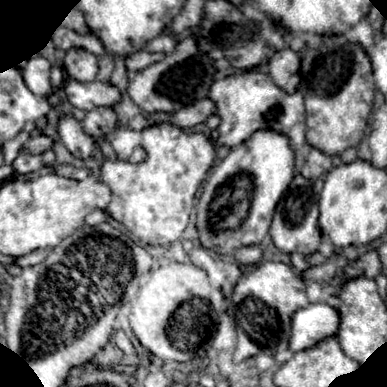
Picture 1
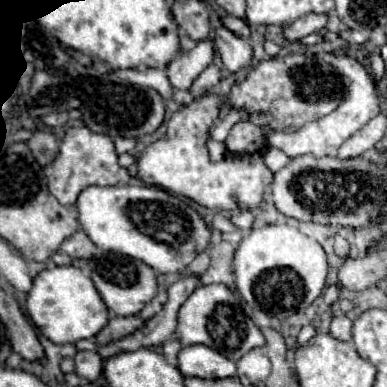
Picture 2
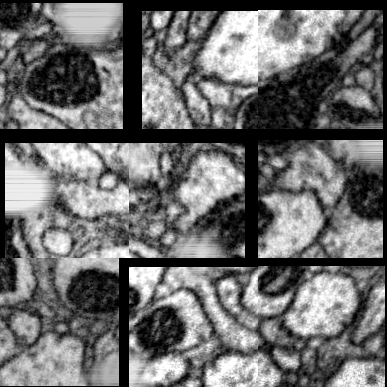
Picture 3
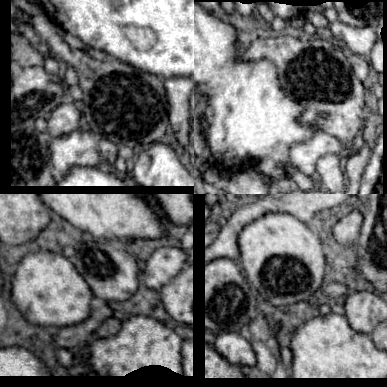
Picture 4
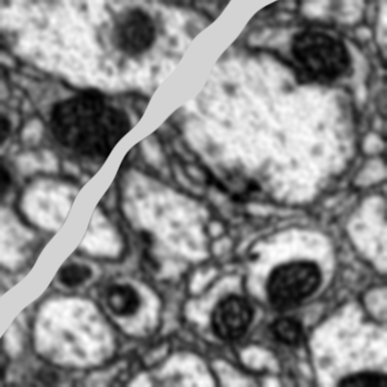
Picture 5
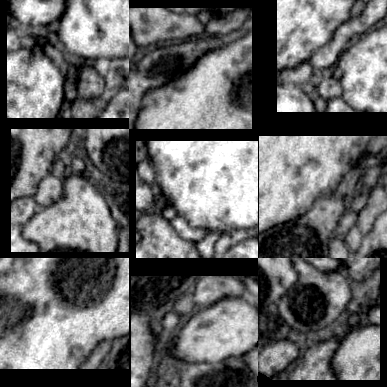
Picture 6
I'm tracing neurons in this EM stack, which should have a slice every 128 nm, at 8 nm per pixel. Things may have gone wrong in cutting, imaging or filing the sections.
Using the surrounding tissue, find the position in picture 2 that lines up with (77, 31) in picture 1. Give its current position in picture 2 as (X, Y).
(170, 1)

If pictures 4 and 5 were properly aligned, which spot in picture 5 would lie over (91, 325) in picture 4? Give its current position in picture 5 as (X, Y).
(128, 370)

